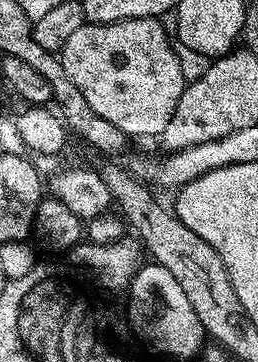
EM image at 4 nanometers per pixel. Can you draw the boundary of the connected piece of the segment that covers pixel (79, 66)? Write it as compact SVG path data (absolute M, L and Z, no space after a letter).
M149 16L116 24L85 22L65 42L61 53L65 74L81 90L85 102L128 138L159 137L169 126L185 87L176 45L159 23Z

